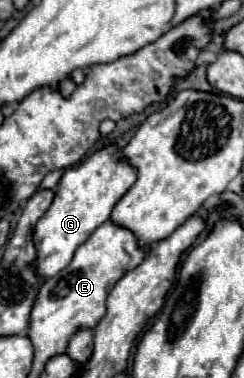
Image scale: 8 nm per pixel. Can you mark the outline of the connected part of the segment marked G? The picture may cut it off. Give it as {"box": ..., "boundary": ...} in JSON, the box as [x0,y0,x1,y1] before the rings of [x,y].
{"box":[32,145,136,279],"boundary":[[[112,145],[86,157],[80,167],[68,169],[58,183],[50,209],[34,227],[34,245],[38,255],[32,265],[36,275],[50,279],[62,271],[72,261],[74,251],[92,235],[92,231],[110,219],[112,207],[128,191],[128,187],[132,187],[134,181],[136,171],[132,171],[132,167],[120,159],[120,153]]]}

